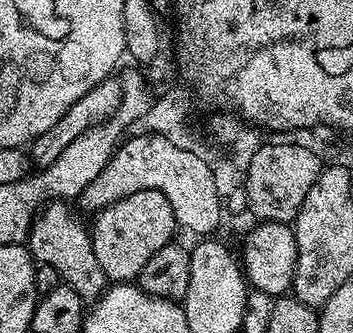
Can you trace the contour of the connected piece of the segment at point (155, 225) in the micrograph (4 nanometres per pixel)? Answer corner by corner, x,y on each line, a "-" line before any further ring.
153,189
121,197
121,201
104,207
94,219
95,227
93,223
90,228
93,253
101,269
105,269
105,277
112,284
138,280
149,257
153,257
157,249
176,238
177,224
173,205
169,205
169,197
165,197
165,193

